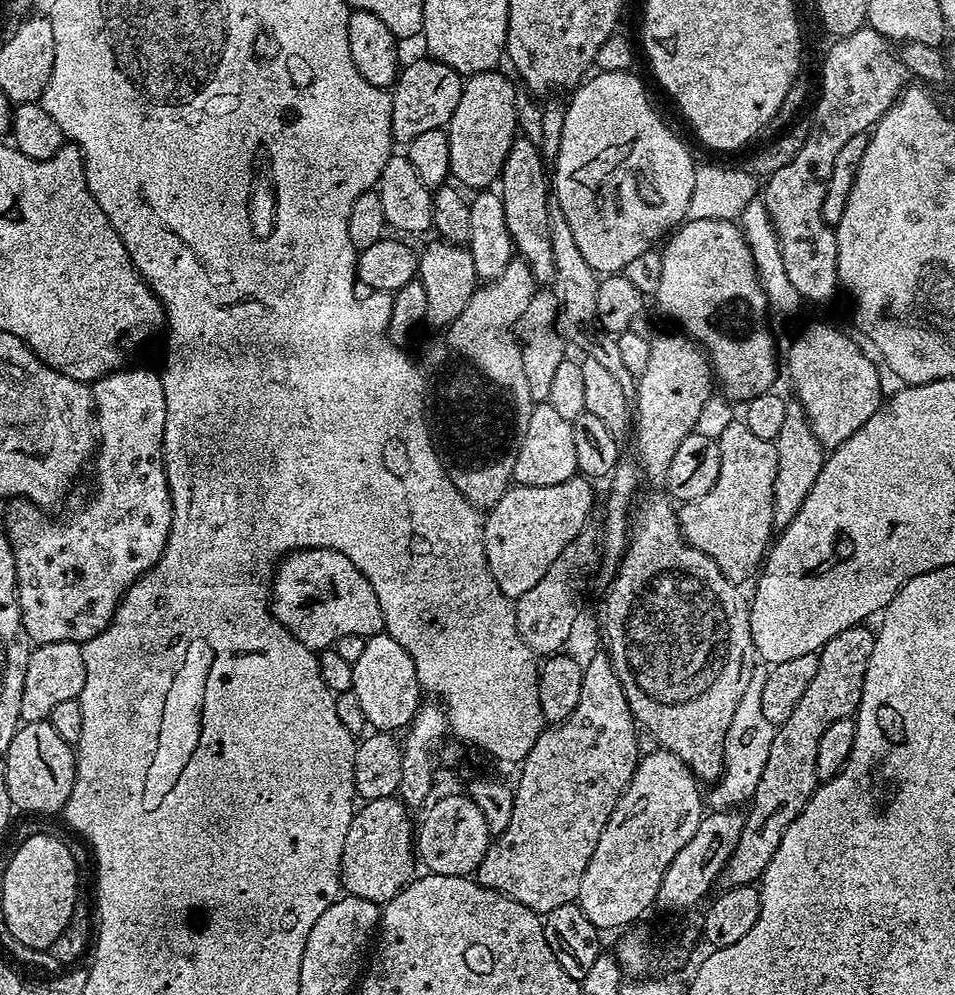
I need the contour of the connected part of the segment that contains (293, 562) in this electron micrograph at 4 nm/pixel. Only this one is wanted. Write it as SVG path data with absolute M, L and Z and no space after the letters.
M301 548L283 557L272 577L270 607L289 636L313 650L330 647L339 636L367 638L385 631L374 586L345 554L334 549Z

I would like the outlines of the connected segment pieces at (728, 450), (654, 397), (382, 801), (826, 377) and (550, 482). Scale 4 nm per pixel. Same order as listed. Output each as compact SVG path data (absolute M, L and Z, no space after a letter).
M736 418L718 432L720 469L718 478L702 498L679 505L684 539L706 554L728 580L744 582L761 567L774 536L774 474L778 474L778 450L773 441L758 438Z
M660 336L651 341L646 370L638 377L634 397L634 436L636 432L636 460L644 472L667 473L674 458L674 450L682 446L682 438L697 431L700 415L708 404L708 395L714 392L714 373L708 363L708 353L689 336Z
M383 796L382 798L378 798L377 800L369 800L367 803L363 805L365 808L355 813L352 817L352 821L350 822L350 830L346 834L346 846L342 850L342 862L340 863L340 882L343 888L343 891L350 896L357 896L358 898L366 898L370 902L374 902L378 905L387 904L390 898L394 898L404 889L404 885L409 883L413 879L414 871L412 872L412 868L407 864L407 860L414 856L414 836L410 831L400 833L399 824L404 820L404 812L406 813L406 808L403 803L396 796Z
M812 324L792 344L792 353L788 356L788 372L792 375L792 384L796 387L795 399L804 407L806 418L820 439L825 449L831 450L839 446L843 440L850 438L870 417L880 409L880 372L877 361L867 356L850 337L828 324Z
M540 402L533 407L524 426L525 438L517 453L516 462L511 465L512 479L517 485L554 486L577 475L578 454L574 450L574 430L571 420L562 418L562 414L554 410L554 406Z

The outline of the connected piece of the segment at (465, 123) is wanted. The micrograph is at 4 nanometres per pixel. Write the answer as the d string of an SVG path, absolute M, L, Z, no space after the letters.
M479 72L469 77L464 83L458 107L446 126L451 177L471 190L489 189L499 179L506 156L518 135L517 128L516 90L502 72Z

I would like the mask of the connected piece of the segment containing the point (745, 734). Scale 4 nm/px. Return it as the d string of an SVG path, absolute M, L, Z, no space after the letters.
M757 666L752 670L750 686L746 686L746 694L742 694L742 702L734 714L734 722L728 731L728 740L724 743L724 775L715 781L712 792L711 807L716 810L732 810L736 804L747 805L751 801L754 790L758 786L758 778L762 778L762 770L766 766L766 758L770 758L770 742L774 742L777 725L762 714L762 686L766 686L768 668Z

